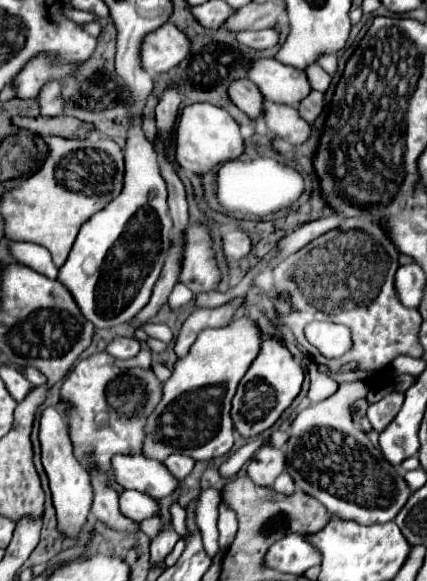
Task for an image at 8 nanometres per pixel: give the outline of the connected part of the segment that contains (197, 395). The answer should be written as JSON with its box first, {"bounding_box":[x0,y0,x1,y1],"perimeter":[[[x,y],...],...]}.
{"bounding_box":[142,319,260,461],"perimeter":[[[250,319],[230,321],[218,329],[204,329],[188,355],[174,363],[170,379],[162,383],[162,399],[152,415],[146,417],[142,455],[158,461],[170,455],[186,455],[194,461],[224,457],[234,445],[230,401],[258,351],[260,331]]]}

